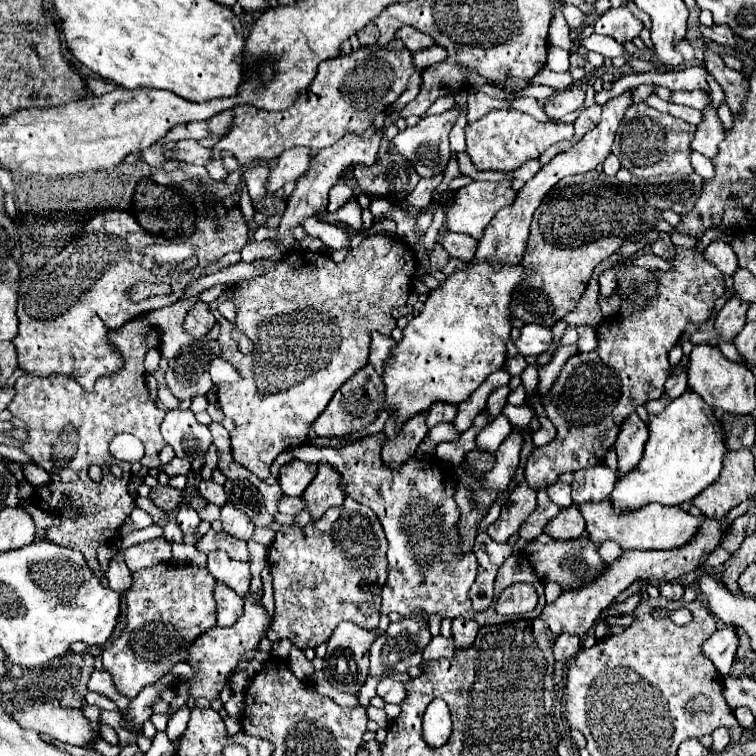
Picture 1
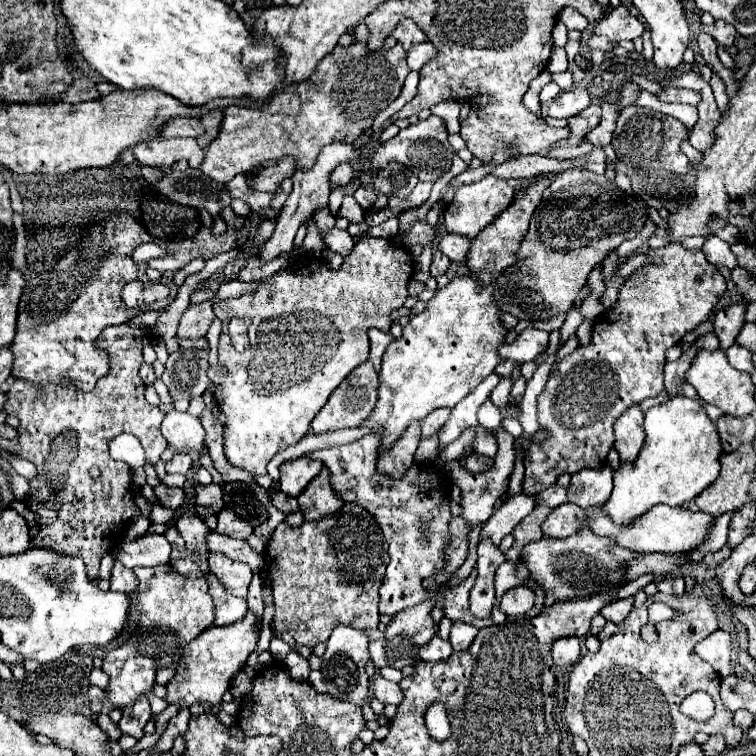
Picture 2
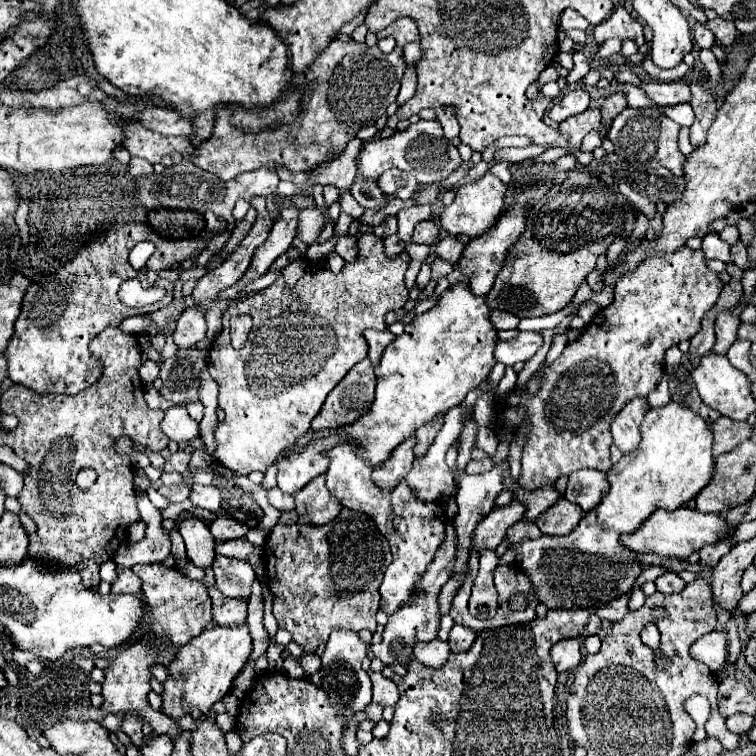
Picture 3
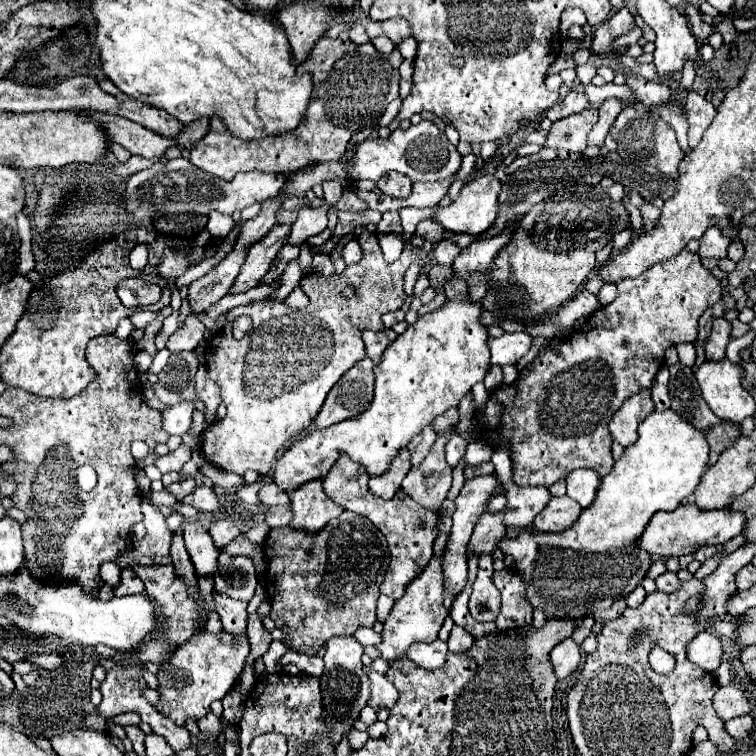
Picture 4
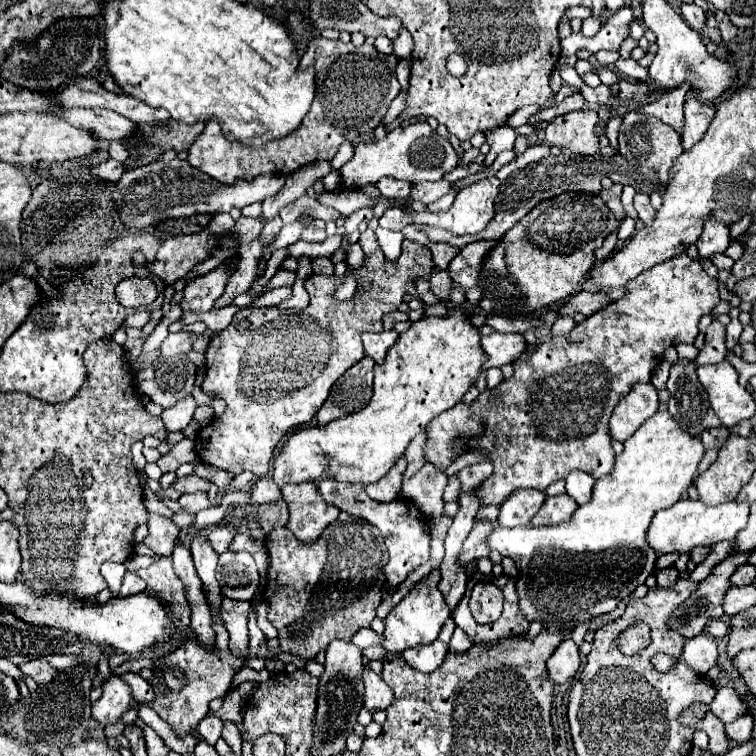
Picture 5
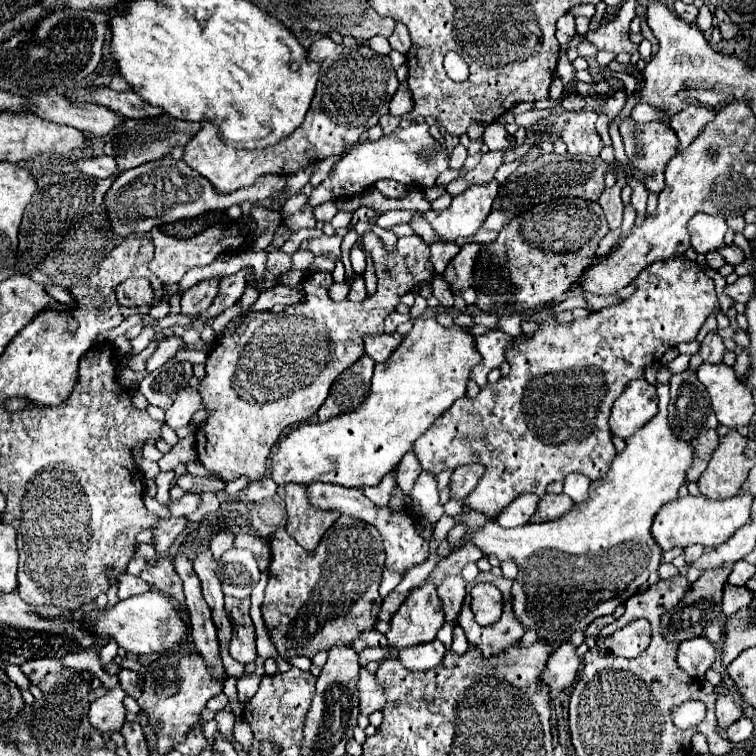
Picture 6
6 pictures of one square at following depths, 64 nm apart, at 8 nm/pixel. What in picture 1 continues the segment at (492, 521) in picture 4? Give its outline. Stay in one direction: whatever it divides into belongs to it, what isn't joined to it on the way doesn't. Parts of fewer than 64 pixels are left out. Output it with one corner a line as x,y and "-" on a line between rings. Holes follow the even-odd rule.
524,482
514,488
508,496
508,504
502,506
502,512
494,524
486,528
486,532
496,542
506,542
512,534
518,532
522,522
536,510
536,492

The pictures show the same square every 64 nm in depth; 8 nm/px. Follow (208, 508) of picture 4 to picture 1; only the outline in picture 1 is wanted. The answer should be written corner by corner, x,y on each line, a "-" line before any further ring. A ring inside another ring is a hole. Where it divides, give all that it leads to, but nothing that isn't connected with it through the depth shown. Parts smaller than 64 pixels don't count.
202,480
198,484
198,494
210,502
210,504
216,504
216,506
224,506
226,504
226,492
224,492
224,486
212,482
212,480

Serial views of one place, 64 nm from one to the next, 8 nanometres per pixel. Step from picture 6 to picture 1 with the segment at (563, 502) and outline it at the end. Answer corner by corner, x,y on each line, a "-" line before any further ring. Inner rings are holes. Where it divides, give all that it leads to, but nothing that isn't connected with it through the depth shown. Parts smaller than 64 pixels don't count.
572,504
568,508
562,508
560,514
544,526
544,532
554,540
574,540
582,536
584,526
586,524
580,510
576,508
576,504

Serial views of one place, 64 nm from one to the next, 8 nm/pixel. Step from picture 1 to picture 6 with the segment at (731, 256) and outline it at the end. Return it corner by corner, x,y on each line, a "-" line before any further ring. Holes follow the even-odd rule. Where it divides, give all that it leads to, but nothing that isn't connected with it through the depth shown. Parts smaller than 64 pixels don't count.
698,212
690,218
688,228
690,228
690,238
692,238
692,248
698,254
706,254
724,246
724,234
728,226
720,216

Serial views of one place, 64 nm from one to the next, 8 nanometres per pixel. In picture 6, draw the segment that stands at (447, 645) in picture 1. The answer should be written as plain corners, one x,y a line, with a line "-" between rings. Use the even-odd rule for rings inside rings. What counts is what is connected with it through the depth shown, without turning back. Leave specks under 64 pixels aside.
432,640
432,642
426,642
426,644
416,644
416,646
400,650
398,660
408,670
426,672
426,670
434,668
436,664
440,664
444,652
446,652
444,644
440,640

